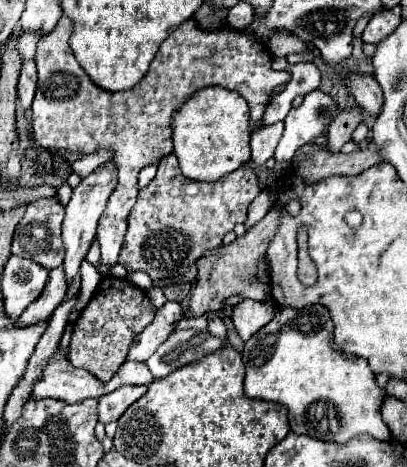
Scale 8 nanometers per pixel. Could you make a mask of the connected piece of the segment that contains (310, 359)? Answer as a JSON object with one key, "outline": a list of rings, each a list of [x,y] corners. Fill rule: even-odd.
{"outline":[[[308,305],[304,309],[278,307],[274,319],[246,341],[242,357],[246,365],[244,393],[252,399],[286,405],[290,429],[294,433],[306,433],[320,441],[332,441],[338,445],[344,445],[360,435],[368,435],[378,441],[390,439],[390,431],[380,417],[384,391],[376,385],[374,373],[366,361],[334,349],[334,323],[324,305]]]}

